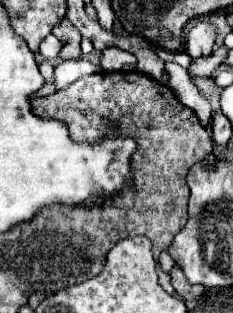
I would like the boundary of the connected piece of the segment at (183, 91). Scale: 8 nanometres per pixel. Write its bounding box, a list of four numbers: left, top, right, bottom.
[165,62,211,126]

